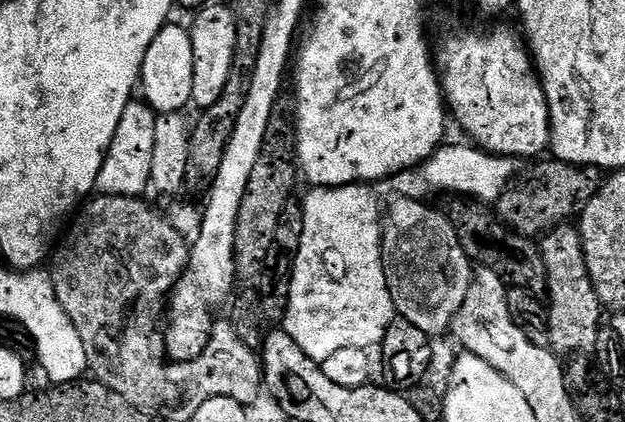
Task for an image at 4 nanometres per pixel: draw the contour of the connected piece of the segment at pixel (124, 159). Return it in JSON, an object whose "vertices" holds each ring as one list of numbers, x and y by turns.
{"vertices":[[132,100,125,108,125,116,117,126,107,160,97,176,95,190,99,194,138,198,148,193,153,172,153,150,157,141,157,111,146,100]]}

